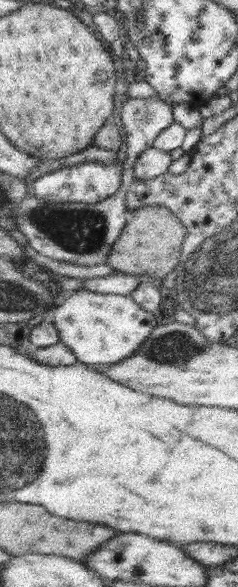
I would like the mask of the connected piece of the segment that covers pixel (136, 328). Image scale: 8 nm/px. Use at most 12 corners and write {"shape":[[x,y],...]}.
{"shape":[[78,288],[51,312],[87,365],[129,358],[155,314]]}

